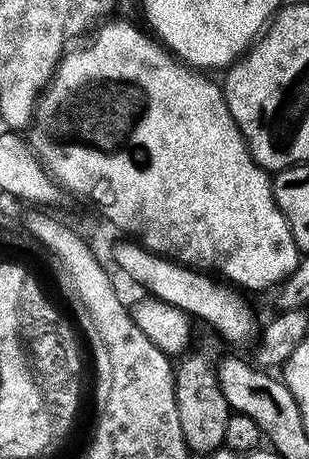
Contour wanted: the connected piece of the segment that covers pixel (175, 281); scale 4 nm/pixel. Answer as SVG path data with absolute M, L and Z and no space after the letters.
M126 239L123 245L115 247L114 261L136 284L143 285L150 292L147 294L151 298L168 303L177 309L183 309L197 320L199 317L200 320L207 321L224 340L246 341L253 333L253 337L255 336L254 313L237 288L193 267L159 257L157 253L150 252L140 243L130 239Z

